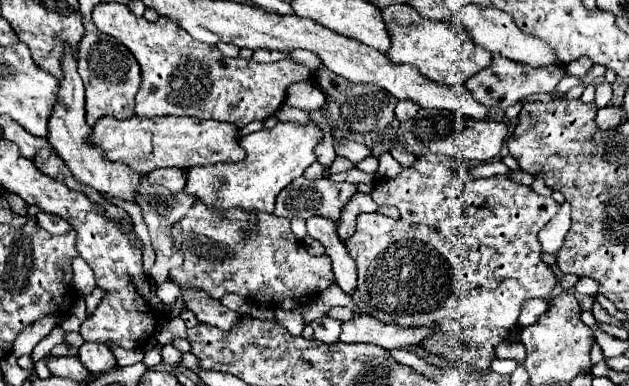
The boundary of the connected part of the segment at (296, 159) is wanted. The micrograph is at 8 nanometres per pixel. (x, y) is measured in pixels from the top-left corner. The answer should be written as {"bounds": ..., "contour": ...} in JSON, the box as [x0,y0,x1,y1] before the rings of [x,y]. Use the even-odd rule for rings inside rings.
{"bounds":[183,121,323,221],"contour":[[[279,121],[273,129],[261,129],[257,133],[249,133],[239,139],[241,149],[245,149],[247,153],[243,161],[185,169],[187,183],[183,191],[217,213],[225,213],[229,209],[241,209],[249,213],[251,221],[255,221],[259,213],[273,213],[279,191],[285,189],[285,185],[289,185],[295,177],[301,177],[303,171],[313,161],[317,161],[313,149],[321,141],[323,135],[315,127],[315,123],[301,127],[295,123]]]}

